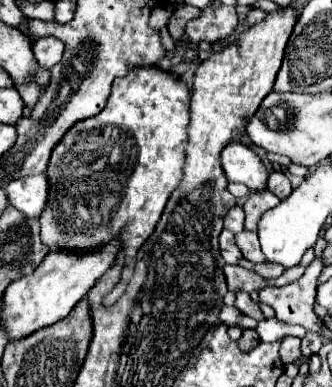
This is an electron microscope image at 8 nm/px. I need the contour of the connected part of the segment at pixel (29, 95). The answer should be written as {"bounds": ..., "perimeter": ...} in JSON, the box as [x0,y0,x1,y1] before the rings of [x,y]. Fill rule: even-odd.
{"bounds":[16,82,41,109],"perimeter":[[[31,82],[16,88],[24,103],[32,109],[41,95],[41,90],[38,85],[34,82]]]}

